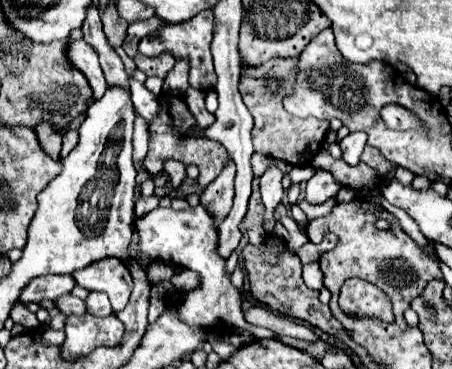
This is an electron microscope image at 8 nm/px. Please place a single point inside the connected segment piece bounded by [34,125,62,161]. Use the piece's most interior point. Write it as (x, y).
(51, 140)

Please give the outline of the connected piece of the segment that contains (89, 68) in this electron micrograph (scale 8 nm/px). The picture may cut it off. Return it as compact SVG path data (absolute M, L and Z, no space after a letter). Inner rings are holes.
M84 39L68 41L66 59L74 69L78 69L88 79L88 83L94 91L94 99L100 99L108 85L106 85L106 79L104 79L104 73L102 73L102 67L100 67L94 47L88 45Z

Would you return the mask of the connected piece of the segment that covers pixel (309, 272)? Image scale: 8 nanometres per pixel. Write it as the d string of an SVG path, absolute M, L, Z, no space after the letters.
M310 263L310 265L304 265L304 281L308 287L312 289L322 289L324 283L322 283L322 271L318 267L318 263Z

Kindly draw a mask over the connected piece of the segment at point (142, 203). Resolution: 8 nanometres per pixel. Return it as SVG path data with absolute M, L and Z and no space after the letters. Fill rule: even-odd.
M140 195L138 197L138 201L136 201L136 215L142 215L144 211L152 211L152 209L156 209L158 207L158 197L156 195L150 195L150 197L144 197L144 195Z

